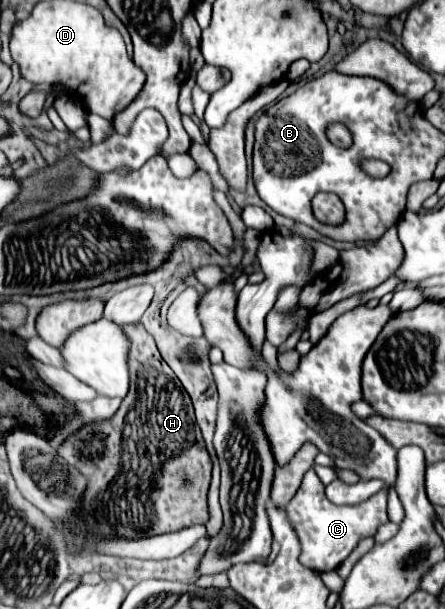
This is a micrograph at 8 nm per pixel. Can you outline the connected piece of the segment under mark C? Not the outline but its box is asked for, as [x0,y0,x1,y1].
[285,470,387,572]

